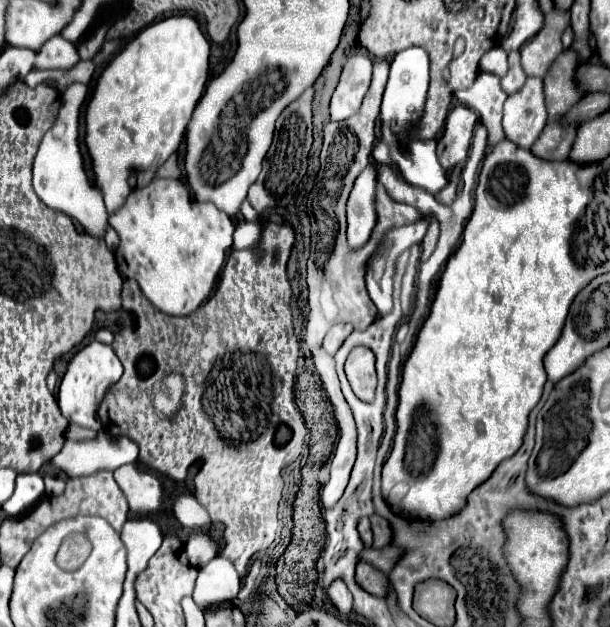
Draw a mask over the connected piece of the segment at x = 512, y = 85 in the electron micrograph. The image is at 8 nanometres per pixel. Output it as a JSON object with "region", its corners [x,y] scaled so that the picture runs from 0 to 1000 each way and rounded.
{"region":[[[849,81],[833,85],[833,100],[836,100],[836,110],[820,126],[820,136],[823,136],[823,145],[830,145],[830,152],[839,152],[839,148],[856,142],[856,136],[862,129],[862,120],[859,120],[859,113],[852,107],[852,85]]]}

